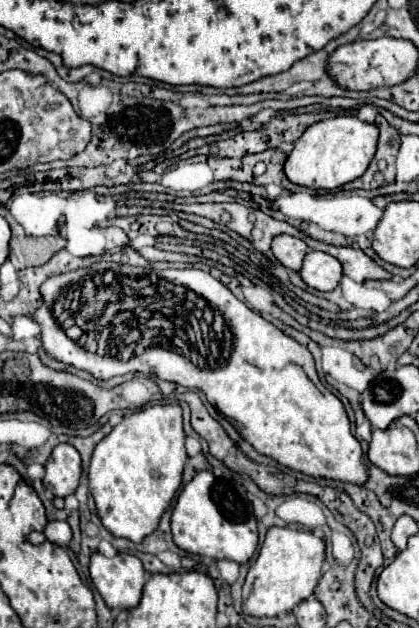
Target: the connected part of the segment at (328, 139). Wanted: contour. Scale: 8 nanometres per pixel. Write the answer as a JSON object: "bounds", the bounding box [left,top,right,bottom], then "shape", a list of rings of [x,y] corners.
{"bounds":[285,116,379,190],"shape":[[[337,116],[321,120],[309,126],[303,136],[295,142],[295,148],[285,160],[285,176],[289,182],[313,188],[313,190],[335,190],[343,184],[359,178],[377,150],[379,130],[375,124],[367,124],[357,116]]]}

